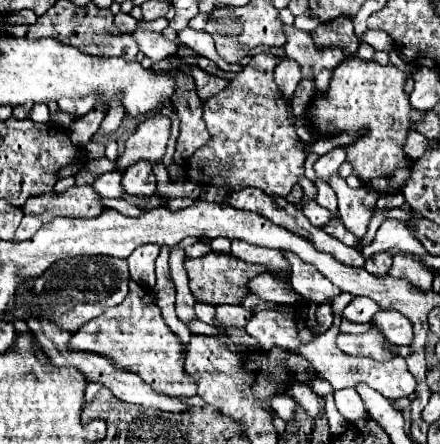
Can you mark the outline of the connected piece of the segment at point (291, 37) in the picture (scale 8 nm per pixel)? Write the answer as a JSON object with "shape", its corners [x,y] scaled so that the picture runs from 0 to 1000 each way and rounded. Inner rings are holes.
{"shape":[[[645,56],[645,79],[650,128],[682,142],[686,173],[718,173],[732,155],[759,155],[759,146],[773,146],[786,133],[786,124],[764,106],[723,115],[709,97],[705,74],[682,70],[664,56]]]}

